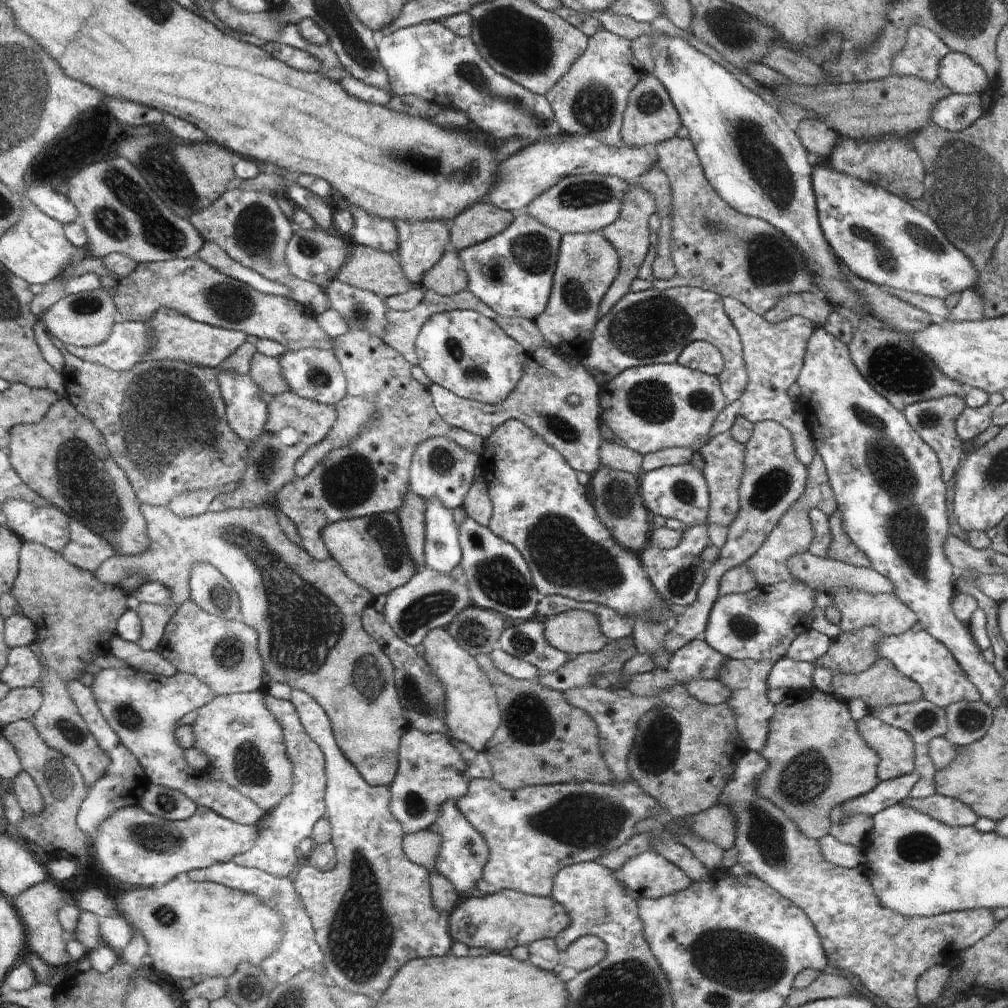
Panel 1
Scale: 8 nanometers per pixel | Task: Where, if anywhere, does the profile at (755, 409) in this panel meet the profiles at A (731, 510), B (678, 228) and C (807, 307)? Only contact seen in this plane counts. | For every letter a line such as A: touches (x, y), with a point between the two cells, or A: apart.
A: touches (717, 434)
B: touches (743, 304)
C: touches (787, 319)

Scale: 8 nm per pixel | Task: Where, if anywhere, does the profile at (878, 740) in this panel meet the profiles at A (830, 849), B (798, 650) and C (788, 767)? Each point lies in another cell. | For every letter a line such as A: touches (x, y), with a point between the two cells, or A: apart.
A: apart
B: apart
C: touches (869, 749)

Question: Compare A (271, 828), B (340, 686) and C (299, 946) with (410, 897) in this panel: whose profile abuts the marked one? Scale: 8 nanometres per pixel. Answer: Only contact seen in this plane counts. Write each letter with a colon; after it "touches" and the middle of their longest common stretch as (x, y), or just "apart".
A: touches (319, 747)
B: touches (336, 740)
C: touches (311, 922)

